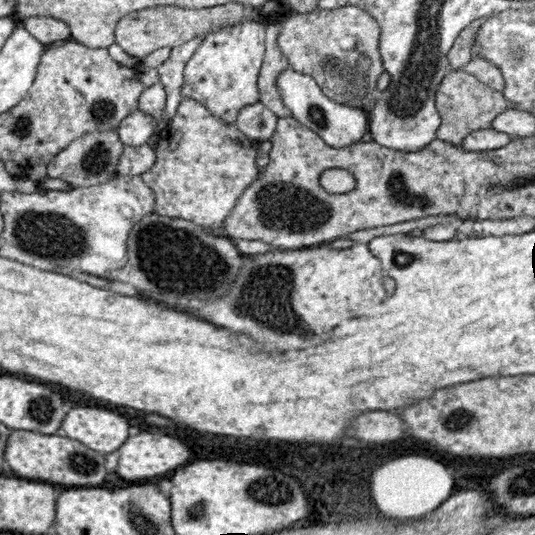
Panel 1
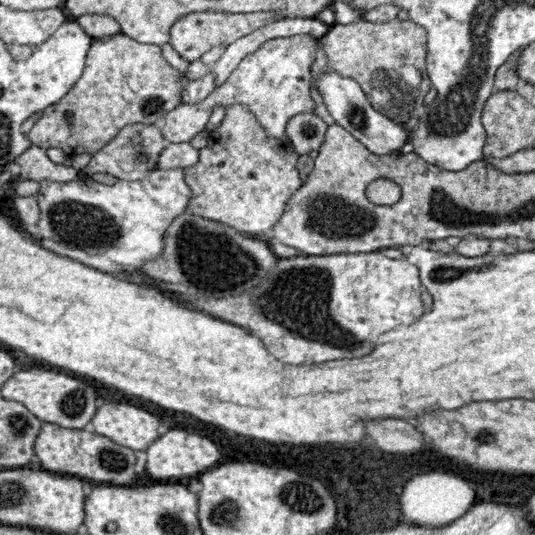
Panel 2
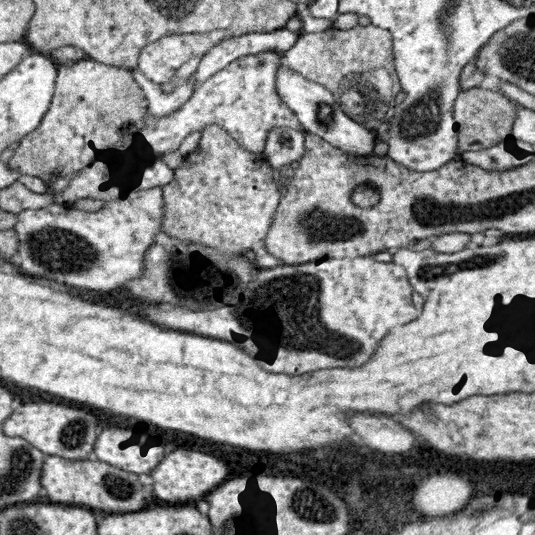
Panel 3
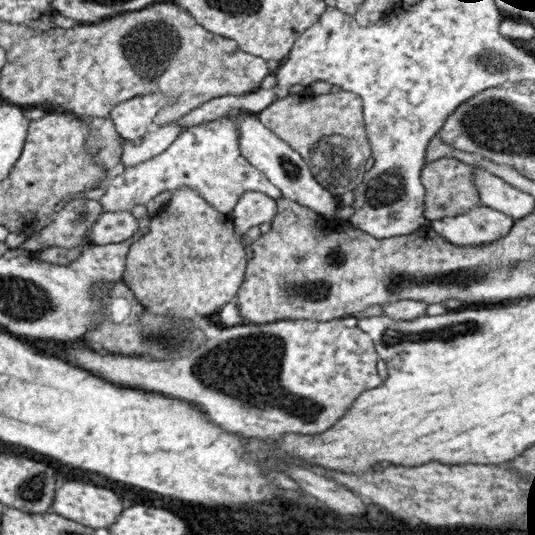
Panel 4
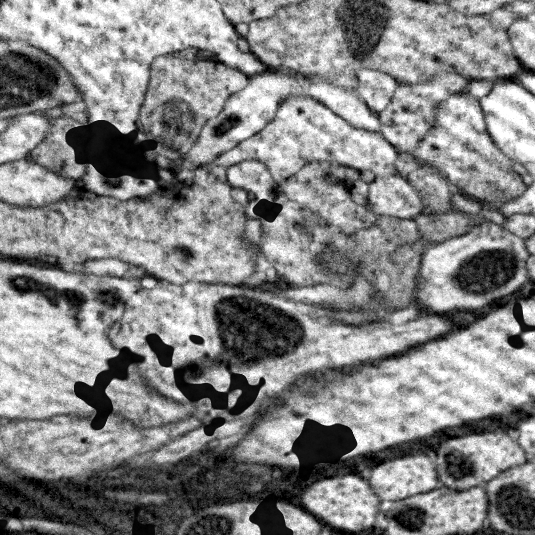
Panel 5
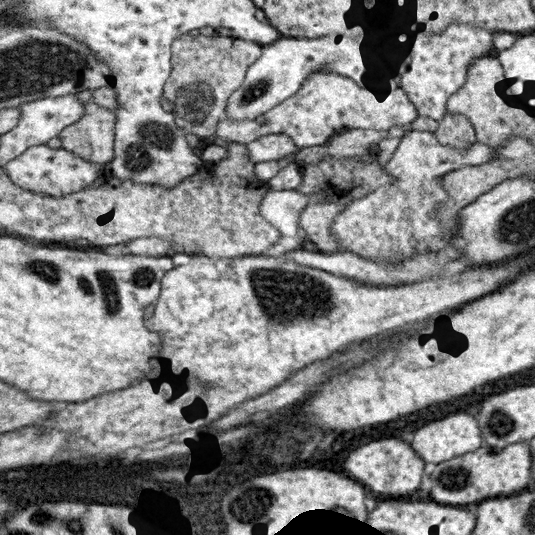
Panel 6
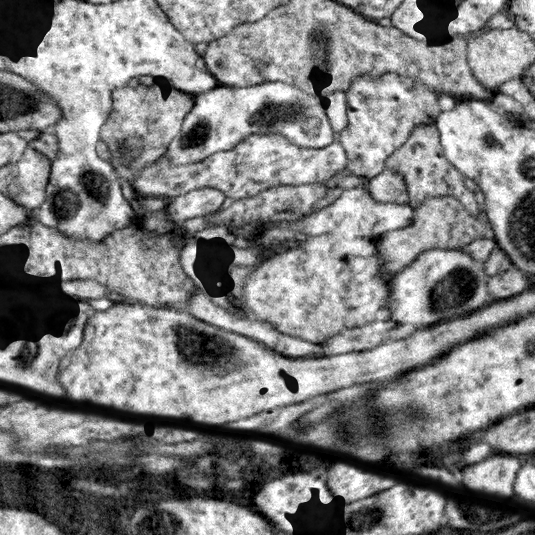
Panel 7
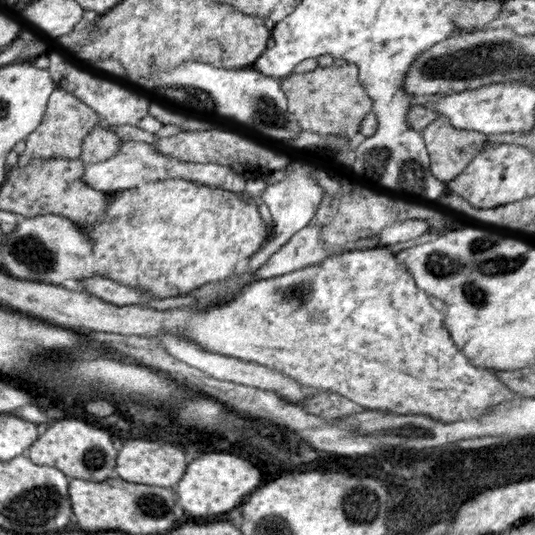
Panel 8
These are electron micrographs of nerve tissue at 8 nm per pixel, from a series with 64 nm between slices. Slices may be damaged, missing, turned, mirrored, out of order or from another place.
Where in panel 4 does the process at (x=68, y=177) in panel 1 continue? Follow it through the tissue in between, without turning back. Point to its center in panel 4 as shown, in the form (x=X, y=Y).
(x=68, y=229)

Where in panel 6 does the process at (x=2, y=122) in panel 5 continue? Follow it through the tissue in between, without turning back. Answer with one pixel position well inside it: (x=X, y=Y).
(x=2, y=121)

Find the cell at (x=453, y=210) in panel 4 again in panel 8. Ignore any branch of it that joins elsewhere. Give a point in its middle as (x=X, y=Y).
(x=450, y=152)

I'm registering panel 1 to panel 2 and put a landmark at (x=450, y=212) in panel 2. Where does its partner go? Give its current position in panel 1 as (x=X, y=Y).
(x=407, y=198)

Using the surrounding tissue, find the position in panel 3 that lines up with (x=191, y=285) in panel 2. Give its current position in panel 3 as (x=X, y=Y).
(x=181, y=304)

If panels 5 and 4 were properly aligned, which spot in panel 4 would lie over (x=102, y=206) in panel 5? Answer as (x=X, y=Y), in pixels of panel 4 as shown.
(x=400, y=247)

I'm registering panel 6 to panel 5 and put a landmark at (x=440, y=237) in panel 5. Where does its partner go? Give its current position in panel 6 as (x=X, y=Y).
(x=467, y=195)

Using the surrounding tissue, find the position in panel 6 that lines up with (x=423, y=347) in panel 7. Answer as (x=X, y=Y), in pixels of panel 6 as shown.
(x=505, y=272)

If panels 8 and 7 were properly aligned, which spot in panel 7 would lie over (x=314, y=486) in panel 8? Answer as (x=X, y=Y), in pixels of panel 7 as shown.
(x=199, y=512)

